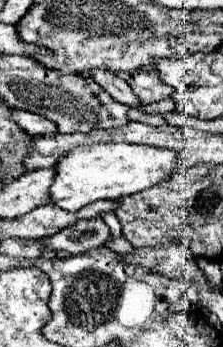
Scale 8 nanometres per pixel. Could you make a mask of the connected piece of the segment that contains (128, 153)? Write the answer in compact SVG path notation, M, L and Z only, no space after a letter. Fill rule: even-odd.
M94 144L94 146L82 146L66 152L60 156L56 164L56 178L52 186L48 188L52 204L64 208L64 210L80 210L84 204L96 202L96 200L118 200L120 196L128 196L134 192L142 192L146 188L152 188L166 180L176 170L176 156L168 150L138 146L138 144Z

